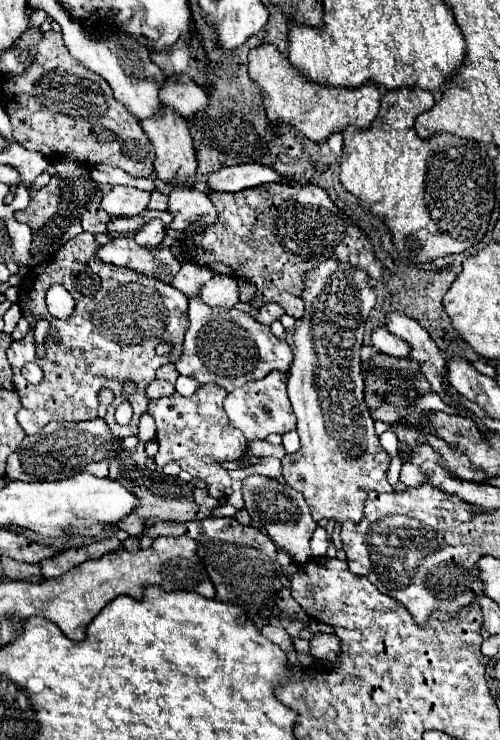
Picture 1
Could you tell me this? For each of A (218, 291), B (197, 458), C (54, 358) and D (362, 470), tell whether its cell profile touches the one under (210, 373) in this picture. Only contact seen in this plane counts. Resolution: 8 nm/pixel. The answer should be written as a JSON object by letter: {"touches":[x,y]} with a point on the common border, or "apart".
{"A":{"touches":[213,306]},"B":{"touches":[215,384]},"C":{"touches":[185,332]},"D":{"touches":[291,360]}}

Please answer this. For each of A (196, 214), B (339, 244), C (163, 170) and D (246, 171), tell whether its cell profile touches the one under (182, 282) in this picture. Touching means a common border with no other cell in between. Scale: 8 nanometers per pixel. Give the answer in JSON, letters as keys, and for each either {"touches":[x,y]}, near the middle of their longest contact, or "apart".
{"A":"apart","B":{"touches":[204,266]},"C":"apart","D":"apart"}

